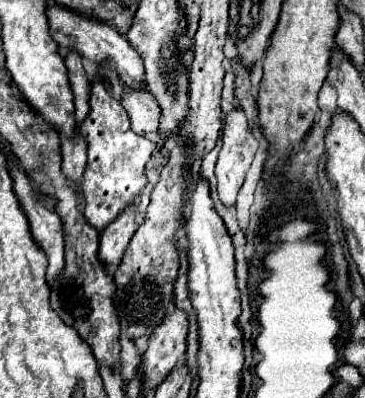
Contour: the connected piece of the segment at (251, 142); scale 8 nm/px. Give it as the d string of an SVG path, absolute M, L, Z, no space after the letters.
M242 111L228 113L222 141L224 145L216 163L218 197L226 207L232 207L258 149L258 141L248 131L248 121Z

